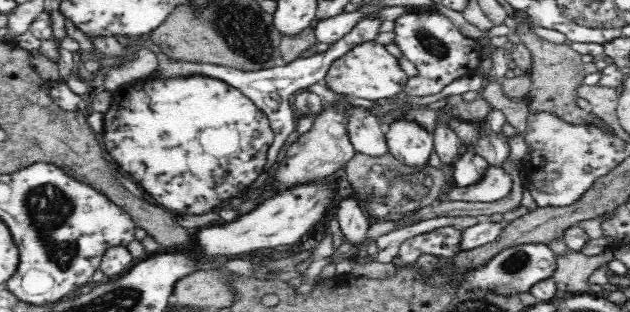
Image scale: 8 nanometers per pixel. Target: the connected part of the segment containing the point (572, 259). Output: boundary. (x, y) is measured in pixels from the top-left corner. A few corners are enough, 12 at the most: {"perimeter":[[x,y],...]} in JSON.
{"perimeter":[[570,248],[556,254],[558,290],[588,293],[593,271],[613,261]]}

